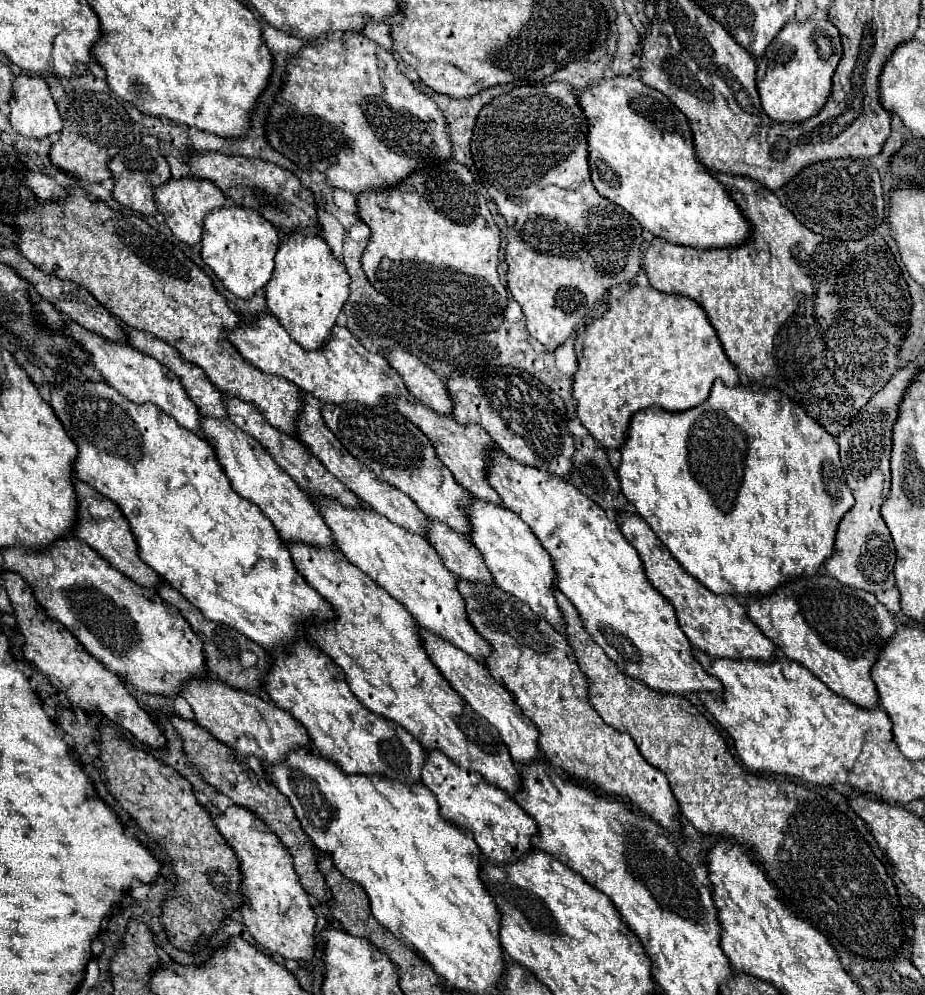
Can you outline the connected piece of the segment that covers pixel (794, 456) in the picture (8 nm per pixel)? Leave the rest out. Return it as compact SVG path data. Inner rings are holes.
M717 379L711 387L707 401L703 401L693 409L679 411L679 413L665 411L661 407L641 409L631 417L625 443L619 447L619 451L621 451L621 463L617 475L619 475L621 491L627 497L627 501L635 505L639 515L649 523L649 527L655 531L661 543L671 551L671 555L679 561L679 565L717 595L727 593L727 595L741 595L739 599L745 599L747 595L771 593L771 589L779 585L781 573L785 575L817 573L823 561L833 553L833 541L839 521L855 503L841 471L839 445L835 437L829 435L813 417L809 417L803 407L795 405L785 393L773 387L771 389L763 387L755 393L751 387L743 387L743 385L727 387L721 379Z

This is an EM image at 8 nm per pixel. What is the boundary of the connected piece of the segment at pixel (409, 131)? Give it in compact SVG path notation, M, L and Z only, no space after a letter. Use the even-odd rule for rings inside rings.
M359 33L343 41L307 43L301 51L287 57L283 85L269 107L265 137L275 151L293 161L301 171L315 169L323 173L333 187L351 193L373 187L387 189L387 185L395 185L395 181L407 177L411 169L419 169L423 161L451 159L451 141L439 107L399 73L397 59L387 49Z

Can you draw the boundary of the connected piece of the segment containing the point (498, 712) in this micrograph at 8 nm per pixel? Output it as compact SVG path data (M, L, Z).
M419 627L419 637L423 639L423 649L429 655L429 659L439 667L439 671L443 673L443 677L449 681L449 685L453 685L453 689L479 713L483 715L499 733L501 739L505 741L505 745L509 747L509 753L513 757L513 761L517 765L523 765L527 761L533 761L539 757L539 747L537 747L537 735L539 731L531 725L531 721L523 715L523 711L515 705L511 693L499 685L489 673L487 669L475 661L469 653L457 649L453 643L449 643L443 637L433 635L431 631L427 631L425 627Z

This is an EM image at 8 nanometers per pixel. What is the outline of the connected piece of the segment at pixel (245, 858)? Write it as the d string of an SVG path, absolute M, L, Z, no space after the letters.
M231 805L217 823L219 833L233 847L235 855L241 861L243 875L243 897L245 905L241 907L243 925L255 937L255 941L265 947L269 953L279 953L283 959L311 963L315 955L315 923L317 915L309 905L307 893L299 883L299 877L293 869L293 857L281 839L249 809Z

